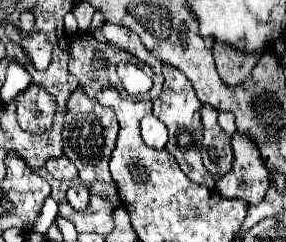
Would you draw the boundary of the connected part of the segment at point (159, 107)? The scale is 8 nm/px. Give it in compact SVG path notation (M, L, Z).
M163 65L163 77L165 77L165 85L161 95L153 101L153 115L159 117L165 127L169 129L169 143L167 143L167 151L175 157L175 161L179 163L181 171L197 185L205 185L207 189L215 187L213 177L205 171L203 163L201 163L201 137L203 137L203 125L199 119L199 109L201 109L201 101L195 95L193 85L189 83L189 79L175 67L171 65Z

